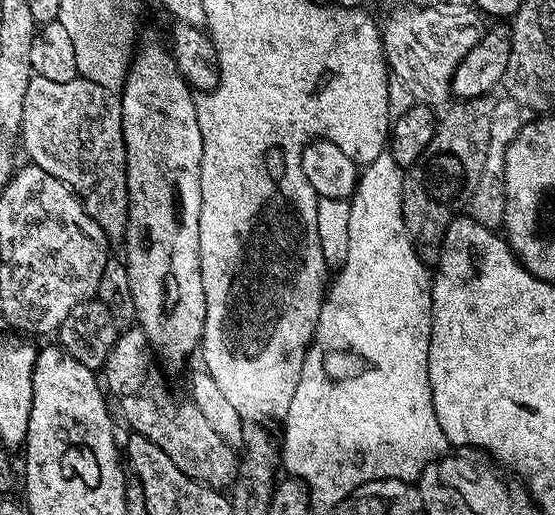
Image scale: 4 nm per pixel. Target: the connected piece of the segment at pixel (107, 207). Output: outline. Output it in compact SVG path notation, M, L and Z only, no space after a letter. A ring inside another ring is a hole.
M34 75L29 82L28 89L25 91L21 148L27 151L26 159L30 163L36 164L41 170L45 170L45 174L53 174L53 178L57 178L62 184L71 188L72 192L79 197L79 201L81 201L84 210L89 214L89 218L93 218L93 222L97 222L97 226L101 226L101 230L105 230L108 241L122 241L126 237L127 151L125 150L125 142L123 141L123 102L112 89L105 86L97 86L97 82L89 82L82 78L76 78L67 82L53 82L52 79Z

